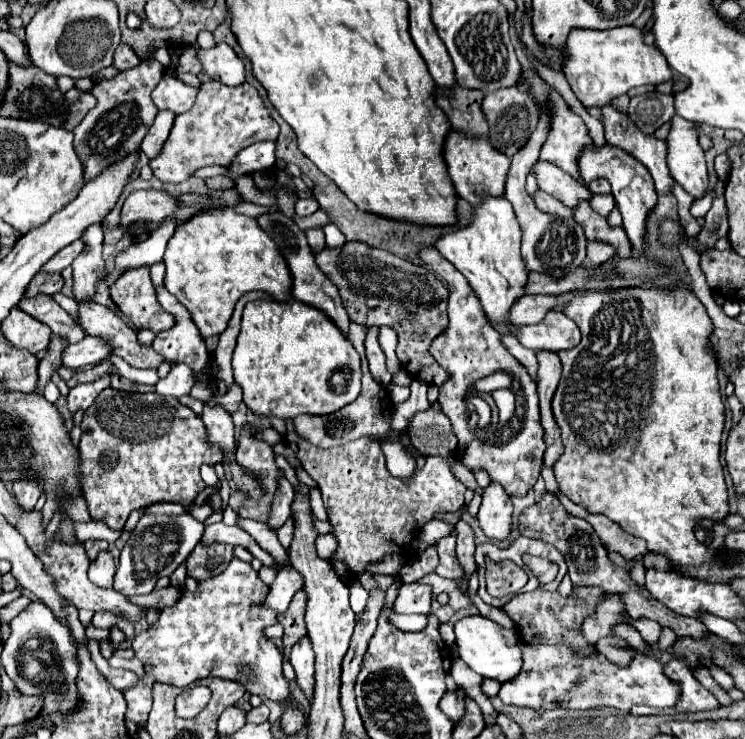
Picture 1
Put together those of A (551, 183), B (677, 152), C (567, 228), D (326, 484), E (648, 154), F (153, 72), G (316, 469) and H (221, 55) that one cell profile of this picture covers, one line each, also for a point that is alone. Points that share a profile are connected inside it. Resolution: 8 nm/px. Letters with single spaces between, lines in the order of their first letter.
A
B
C
D G
E
F
H

